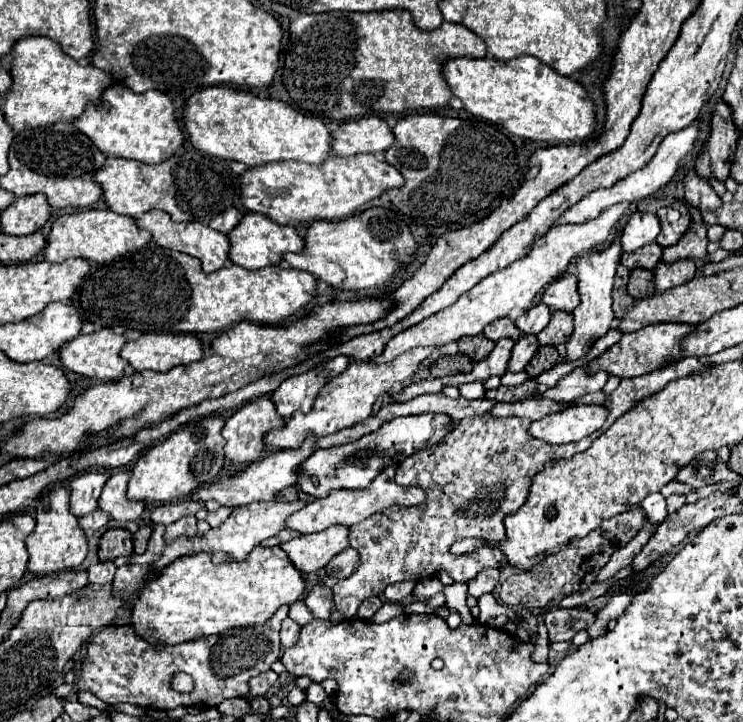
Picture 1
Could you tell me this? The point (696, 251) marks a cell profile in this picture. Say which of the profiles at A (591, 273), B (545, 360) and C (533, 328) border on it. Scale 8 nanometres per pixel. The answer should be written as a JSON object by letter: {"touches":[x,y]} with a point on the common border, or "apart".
{"A":"apart","B":"apart","C":"apart"}

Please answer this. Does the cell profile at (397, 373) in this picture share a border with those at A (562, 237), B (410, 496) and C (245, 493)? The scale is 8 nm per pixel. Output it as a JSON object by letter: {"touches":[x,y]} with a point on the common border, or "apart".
{"A":{"touches":[405,352]},"B":"apart","C":{"touches":[298,446]}}

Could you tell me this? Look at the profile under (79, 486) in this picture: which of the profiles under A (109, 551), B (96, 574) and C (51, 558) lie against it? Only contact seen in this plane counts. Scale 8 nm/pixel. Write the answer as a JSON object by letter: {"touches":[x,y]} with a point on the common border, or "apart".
{"A":"apart","B":"apart","C":{"touches":[69,505]}}

